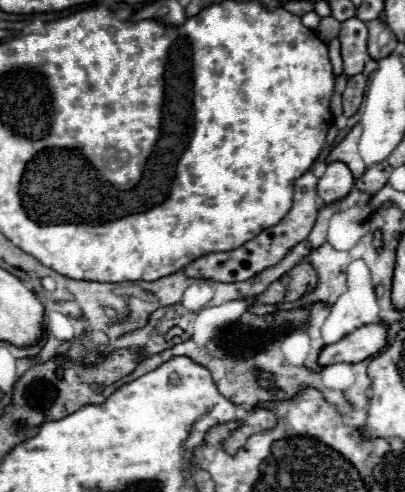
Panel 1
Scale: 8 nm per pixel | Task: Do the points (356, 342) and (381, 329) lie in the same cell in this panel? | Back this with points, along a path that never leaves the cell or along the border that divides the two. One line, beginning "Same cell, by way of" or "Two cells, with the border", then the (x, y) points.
Same cell, by way of (369, 341)

